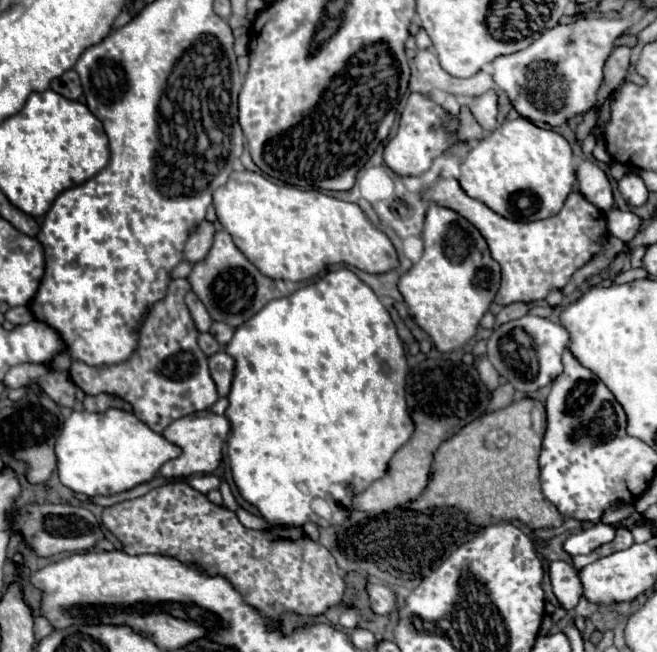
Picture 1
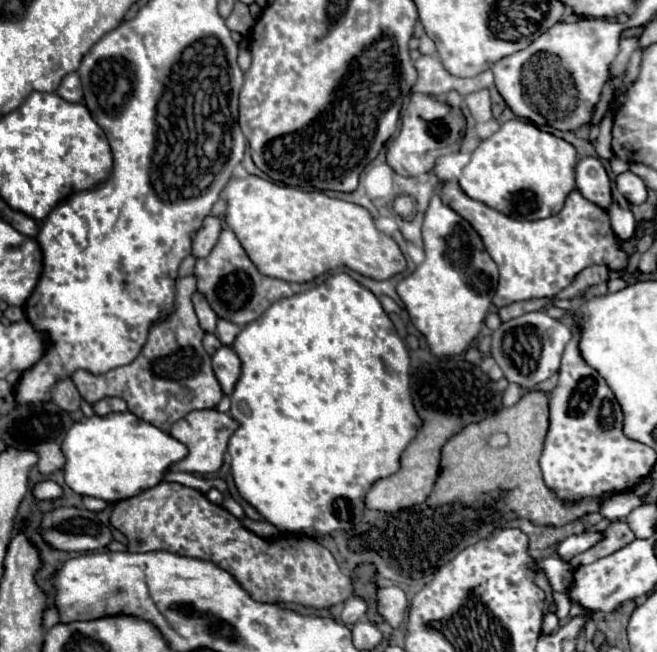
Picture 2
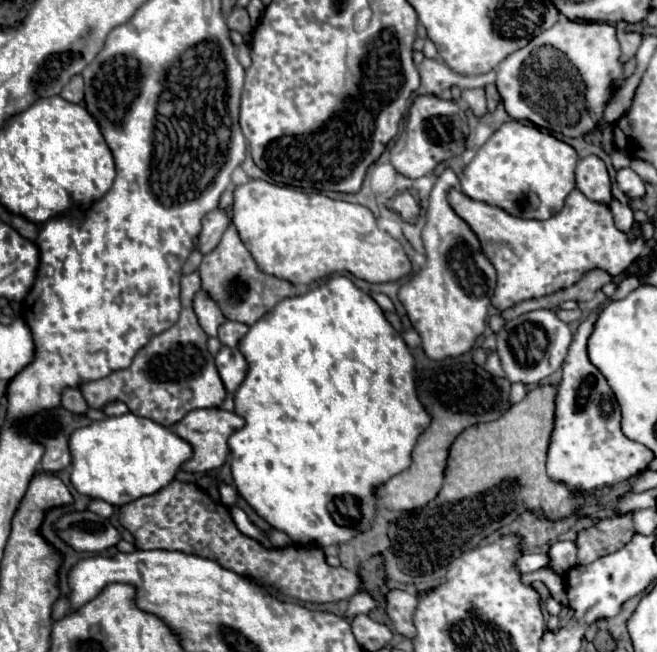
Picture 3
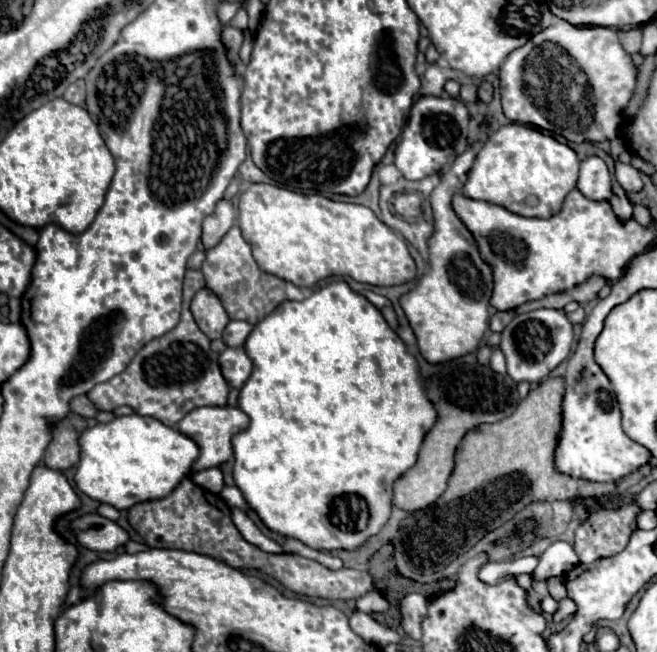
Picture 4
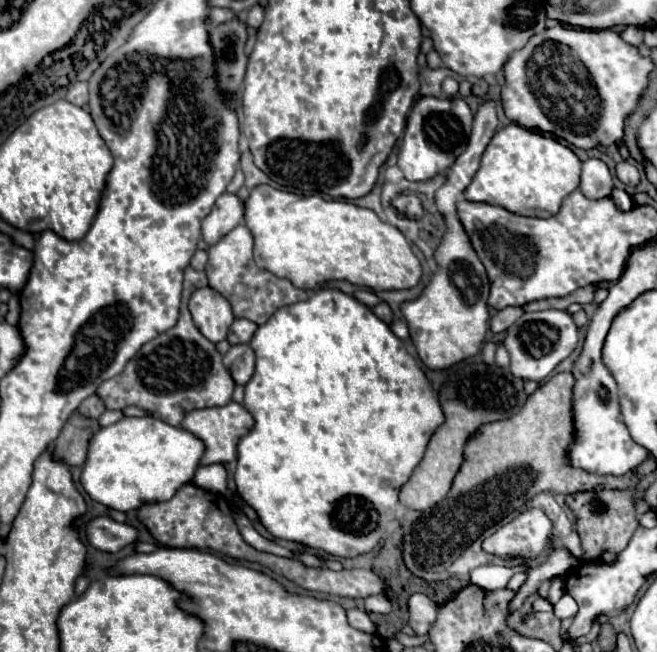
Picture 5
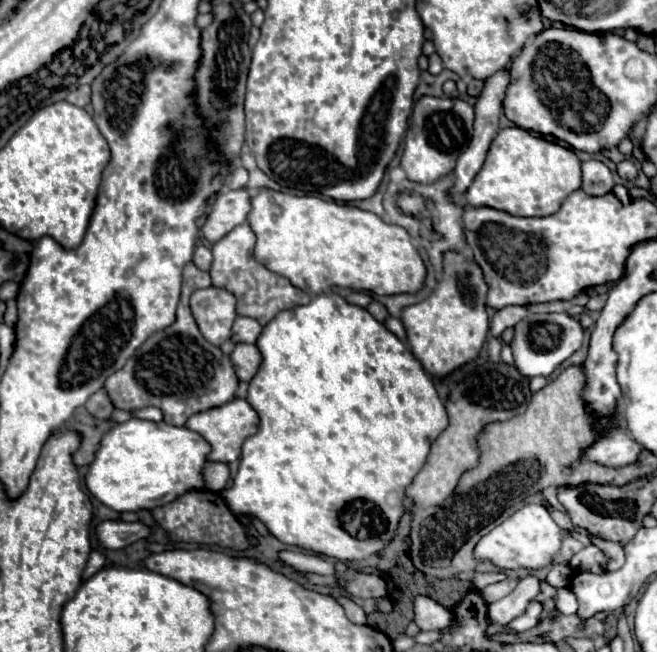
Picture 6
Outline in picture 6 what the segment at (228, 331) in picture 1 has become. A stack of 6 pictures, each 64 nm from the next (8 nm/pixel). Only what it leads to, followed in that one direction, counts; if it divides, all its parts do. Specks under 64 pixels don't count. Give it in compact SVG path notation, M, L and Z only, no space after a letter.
M238 316L234 326L232 326L232 342L248 342L254 344L258 340L258 336L262 334L262 324L254 318L246 318L246 316Z

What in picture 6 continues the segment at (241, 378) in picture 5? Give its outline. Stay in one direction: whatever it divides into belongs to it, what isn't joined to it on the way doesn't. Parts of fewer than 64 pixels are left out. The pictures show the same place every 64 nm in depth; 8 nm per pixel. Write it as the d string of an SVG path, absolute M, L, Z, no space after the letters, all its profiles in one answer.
M236 344L234 352L230 354L230 360L238 378L250 382L262 364L262 354L258 352L256 344Z

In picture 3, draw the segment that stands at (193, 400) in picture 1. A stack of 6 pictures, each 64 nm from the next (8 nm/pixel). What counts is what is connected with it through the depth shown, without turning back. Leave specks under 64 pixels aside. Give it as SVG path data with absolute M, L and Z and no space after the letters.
M192 272L182 276L182 312L180 320L166 332L154 336L132 360L126 370L112 372L110 376L82 386L82 396L90 408L102 410L110 402L124 402L136 416L150 418L166 428L180 422L190 410L218 408L226 398L226 388L208 352L208 336L200 328L192 310L192 298L200 290L200 274Z

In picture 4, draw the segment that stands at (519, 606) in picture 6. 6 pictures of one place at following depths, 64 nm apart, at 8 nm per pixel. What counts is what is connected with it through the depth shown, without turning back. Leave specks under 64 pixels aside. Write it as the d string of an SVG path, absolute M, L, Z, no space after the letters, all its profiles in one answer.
M554 542L548 550L540 556L536 570L532 572L534 580L548 580L552 576L566 576L570 568L578 564L578 556L568 542Z

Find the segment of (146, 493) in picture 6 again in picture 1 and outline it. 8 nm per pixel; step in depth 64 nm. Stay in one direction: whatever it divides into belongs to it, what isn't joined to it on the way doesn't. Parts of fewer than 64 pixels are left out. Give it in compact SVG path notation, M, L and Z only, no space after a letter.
M106 410L102 414L94 412L72 412L62 428L62 434L56 440L56 458L58 458L58 474L60 482L74 492L82 492L86 496L114 496L120 492L128 492L138 484L152 482L162 464L172 458L178 458L182 450L168 442L162 434L150 430L142 420L138 420L132 412L126 410Z

